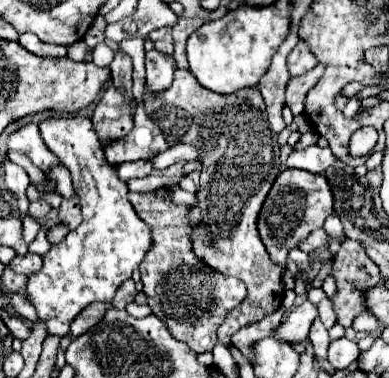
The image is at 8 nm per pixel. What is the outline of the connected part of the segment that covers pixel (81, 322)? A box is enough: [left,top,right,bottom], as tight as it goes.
[71,303,109,337]

